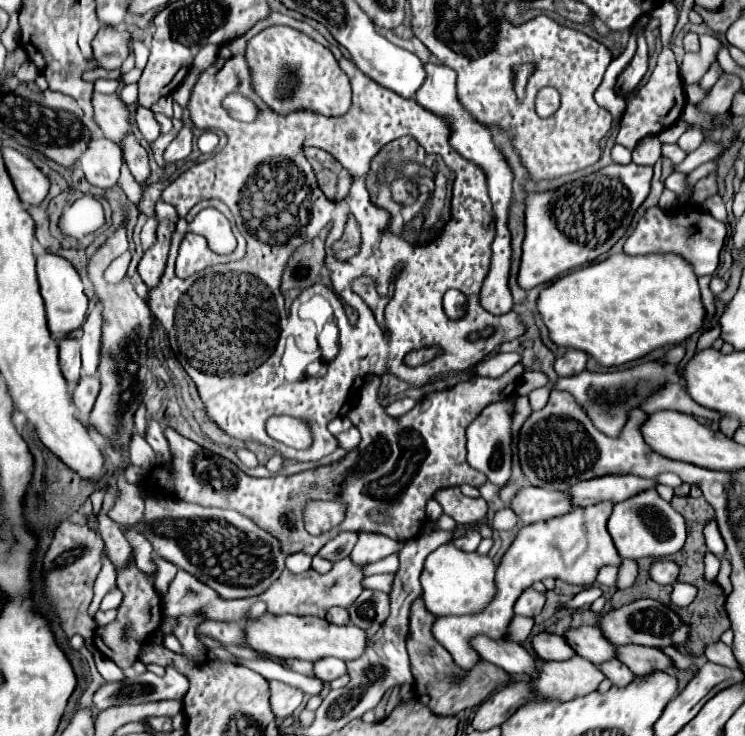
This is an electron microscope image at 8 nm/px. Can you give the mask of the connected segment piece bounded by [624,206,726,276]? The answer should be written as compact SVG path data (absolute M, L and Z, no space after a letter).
M656 206L650 208L640 218L636 230L624 244L624 252L626 254L676 254L688 258L688 264L694 268L696 276L706 276L706 274L714 274L718 266L718 256L724 246L724 238L726 238L724 222L714 220L708 212L700 212L694 222L682 224L682 212L670 216Z

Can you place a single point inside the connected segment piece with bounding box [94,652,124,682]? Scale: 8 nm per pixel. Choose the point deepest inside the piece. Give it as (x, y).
(111, 672)

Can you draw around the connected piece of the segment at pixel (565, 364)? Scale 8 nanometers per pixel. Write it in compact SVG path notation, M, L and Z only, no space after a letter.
M566 350L560 358L554 362L554 370L558 376L574 376L580 374L586 368L588 356L580 350Z

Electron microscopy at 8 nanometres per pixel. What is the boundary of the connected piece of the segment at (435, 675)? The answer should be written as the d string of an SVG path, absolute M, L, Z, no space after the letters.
M418 596L412 602L410 634L408 634L408 640L406 640L406 648L408 648L408 654L410 654L410 666L412 666L412 674L414 674L414 694L416 694L416 700L420 700L424 706L428 706L432 712L436 712L436 716L456 716L458 712L462 712L466 708L478 706L490 694L500 690L508 682L508 674L502 668L498 668L498 666L494 666L490 662L482 662L480 660L468 672L468 680L464 680L458 686L452 686L450 680L460 670L452 662L450 654L432 636L434 620L436 620L436 616L432 616L432 612L428 612L424 608L422 596Z

